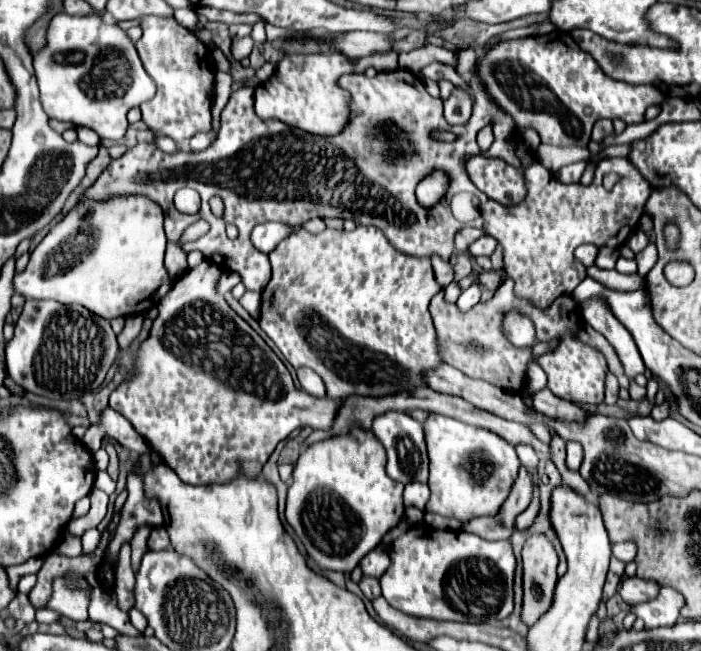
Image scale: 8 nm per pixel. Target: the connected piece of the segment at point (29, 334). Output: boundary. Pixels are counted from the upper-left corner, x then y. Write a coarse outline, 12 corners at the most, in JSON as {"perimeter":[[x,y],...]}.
{"perimeter":[[27,300],[7,374],[27,392],[73,400],[117,358],[109,320]]}

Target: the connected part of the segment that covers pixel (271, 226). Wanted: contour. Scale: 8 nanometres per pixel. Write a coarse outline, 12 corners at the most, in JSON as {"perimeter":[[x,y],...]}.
{"perimeter":[[265,222],[253,228],[251,242],[269,254],[289,226]]}

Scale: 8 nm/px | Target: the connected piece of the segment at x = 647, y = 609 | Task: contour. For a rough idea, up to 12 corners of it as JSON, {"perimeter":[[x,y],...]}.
{"perimeter":[[671,586],[657,598],[633,604],[645,628],[673,626],[685,598]]}

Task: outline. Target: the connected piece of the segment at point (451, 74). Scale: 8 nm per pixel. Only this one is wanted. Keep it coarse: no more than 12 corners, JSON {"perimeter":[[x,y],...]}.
{"perimeter":[[429,64],[421,68],[425,80],[451,80],[467,91],[469,83],[461,80],[451,66]]}

